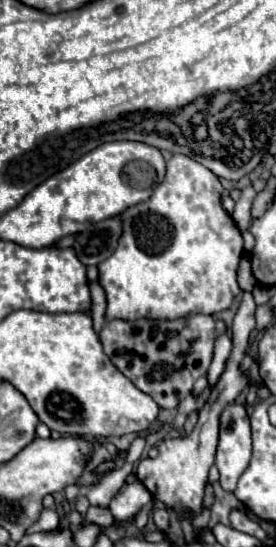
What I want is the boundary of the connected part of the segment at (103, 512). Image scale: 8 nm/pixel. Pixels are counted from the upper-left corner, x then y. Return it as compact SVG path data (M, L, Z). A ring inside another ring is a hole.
M89 507L85 515L83 527L88 526L91 523L97 523L97 525L105 527L105 525L109 525L111 519L113 519L113 517L111 517L111 513L109 513L107 509L101 509L101 507ZM105 521L107 521L107 523L105 523Z

